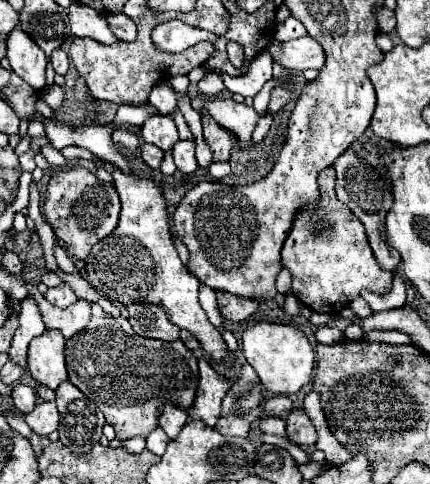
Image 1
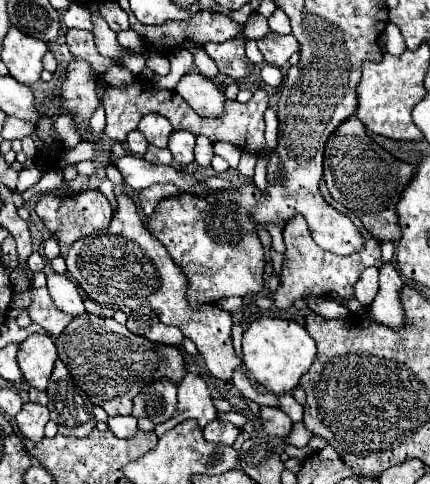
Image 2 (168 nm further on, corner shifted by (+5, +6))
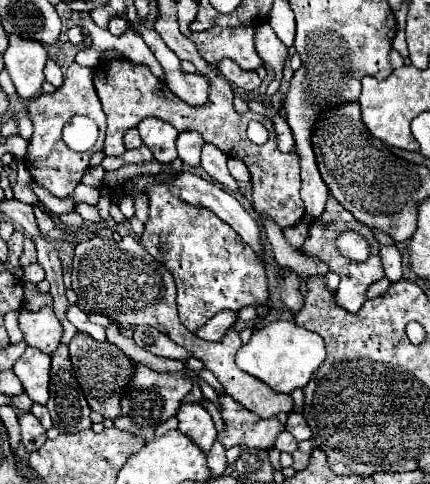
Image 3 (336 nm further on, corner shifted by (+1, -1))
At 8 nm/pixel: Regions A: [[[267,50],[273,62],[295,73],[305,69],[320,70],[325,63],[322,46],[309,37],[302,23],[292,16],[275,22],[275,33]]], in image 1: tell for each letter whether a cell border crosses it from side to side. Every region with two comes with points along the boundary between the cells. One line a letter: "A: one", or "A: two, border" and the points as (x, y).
A: two, border (307, 34), (284, 41), (273, 40)

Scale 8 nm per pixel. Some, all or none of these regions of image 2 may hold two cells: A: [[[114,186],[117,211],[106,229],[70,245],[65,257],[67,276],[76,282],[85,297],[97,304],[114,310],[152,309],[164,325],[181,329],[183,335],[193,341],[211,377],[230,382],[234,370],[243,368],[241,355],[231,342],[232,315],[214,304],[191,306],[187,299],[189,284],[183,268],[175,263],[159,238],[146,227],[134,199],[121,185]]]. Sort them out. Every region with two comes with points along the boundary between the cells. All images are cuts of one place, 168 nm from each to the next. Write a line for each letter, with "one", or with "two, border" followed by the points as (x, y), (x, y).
A: one

